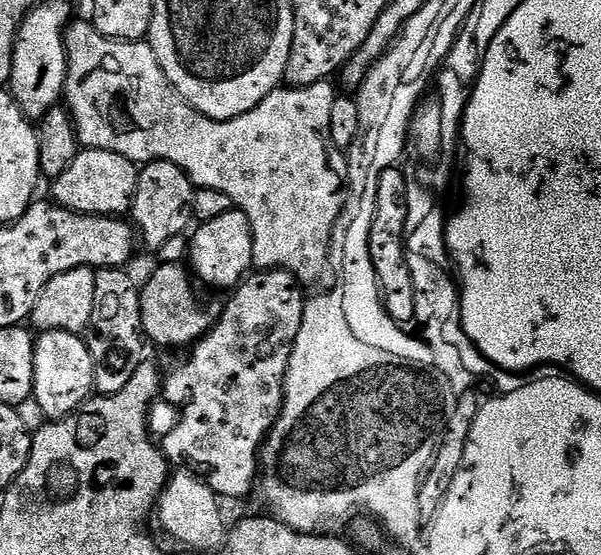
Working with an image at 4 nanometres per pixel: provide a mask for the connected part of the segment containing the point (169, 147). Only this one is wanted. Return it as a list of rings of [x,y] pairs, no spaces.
[[[74,21],[66,29],[66,56],[68,57],[68,77],[66,78],[64,103],[74,119],[78,141],[83,148],[92,151],[115,151],[120,153],[120,157],[132,160],[135,165],[145,165],[154,163],[157,159],[167,159],[169,163],[176,165],[193,181],[195,188],[207,187],[208,189],[220,189],[220,193],[228,193],[228,197],[232,197],[235,208],[246,214],[252,225],[255,268],[291,271],[299,281],[306,285],[316,282],[322,274],[327,273],[333,229],[341,211],[345,208],[349,185],[347,156],[338,150],[336,141],[332,141],[332,105],[336,98],[333,82],[317,83],[311,87],[282,85],[268,97],[264,97],[264,101],[260,105],[256,105],[256,109],[252,109],[240,117],[210,119],[207,115],[201,115],[195,107],[188,106],[178,96],[178,90],[168,81],[164,69],[160,69],[160,61],[156,61],[156,53],[150,48],[149,42],[124,43],[121,39],[109,39],[96,30],[93,22],[78,23],[78,21]]]

